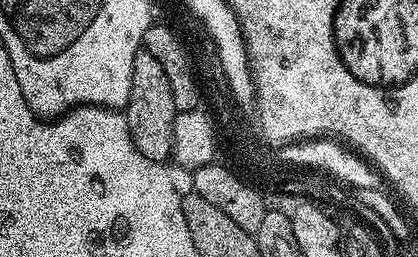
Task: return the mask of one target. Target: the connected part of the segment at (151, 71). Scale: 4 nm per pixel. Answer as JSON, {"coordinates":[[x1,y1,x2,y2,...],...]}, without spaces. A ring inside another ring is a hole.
{"coordinates":[[143,48,138,50,135,56,129,102,123,108,123,113,135,148,143,152,147,160,168,163,173,153,173,125,179,112,175,108,171,80,167,80,167,72,163,72,163,64,159,64,159,60,155,60,155,56,151,56,151,52]]}

